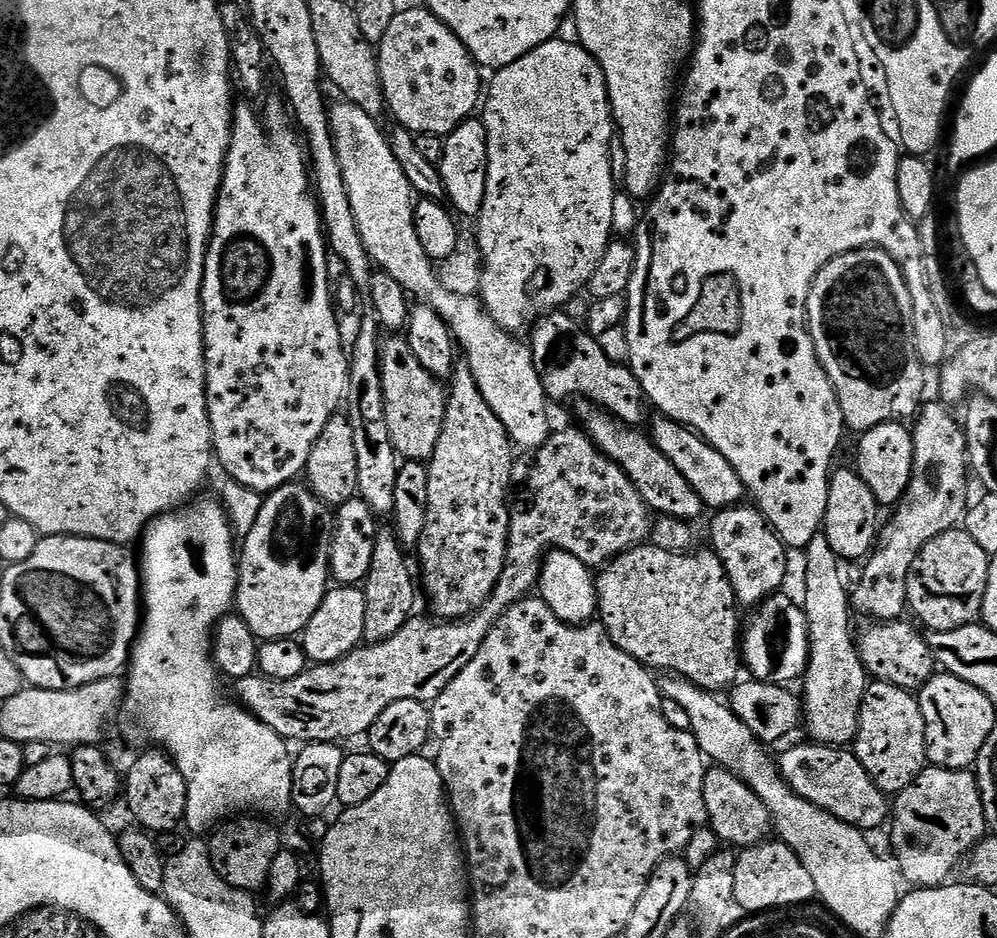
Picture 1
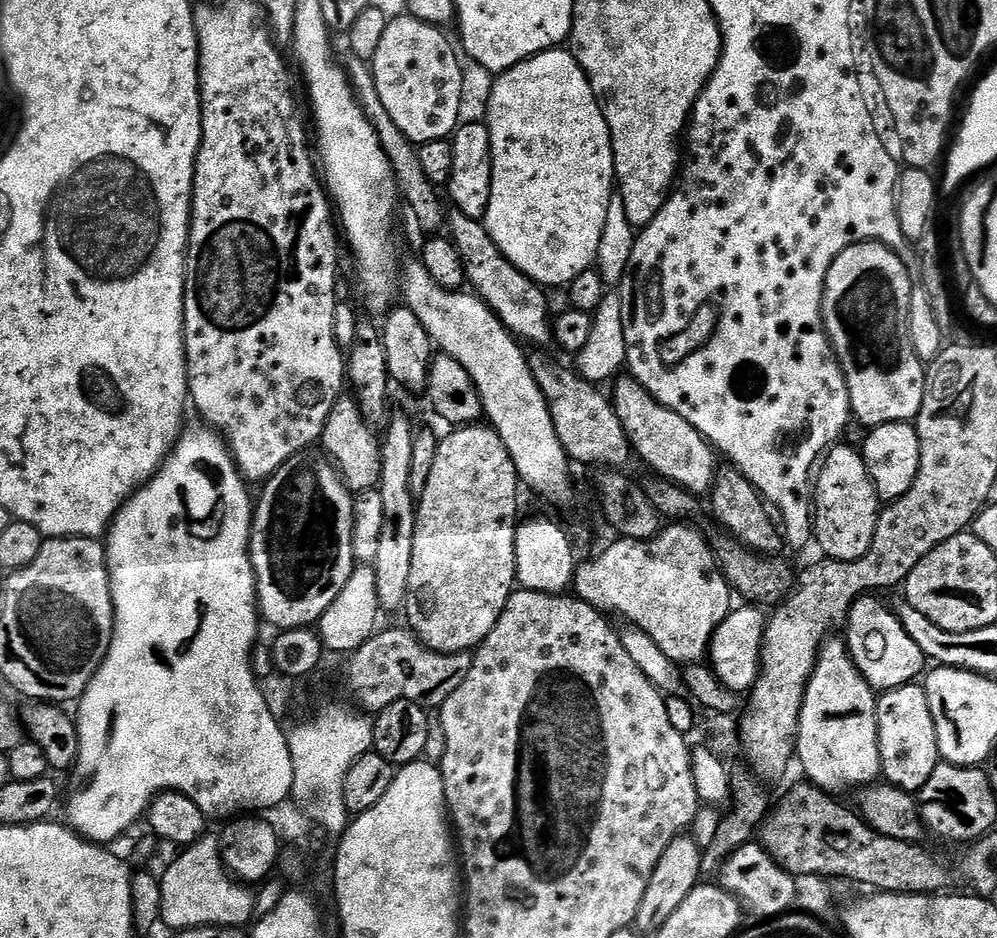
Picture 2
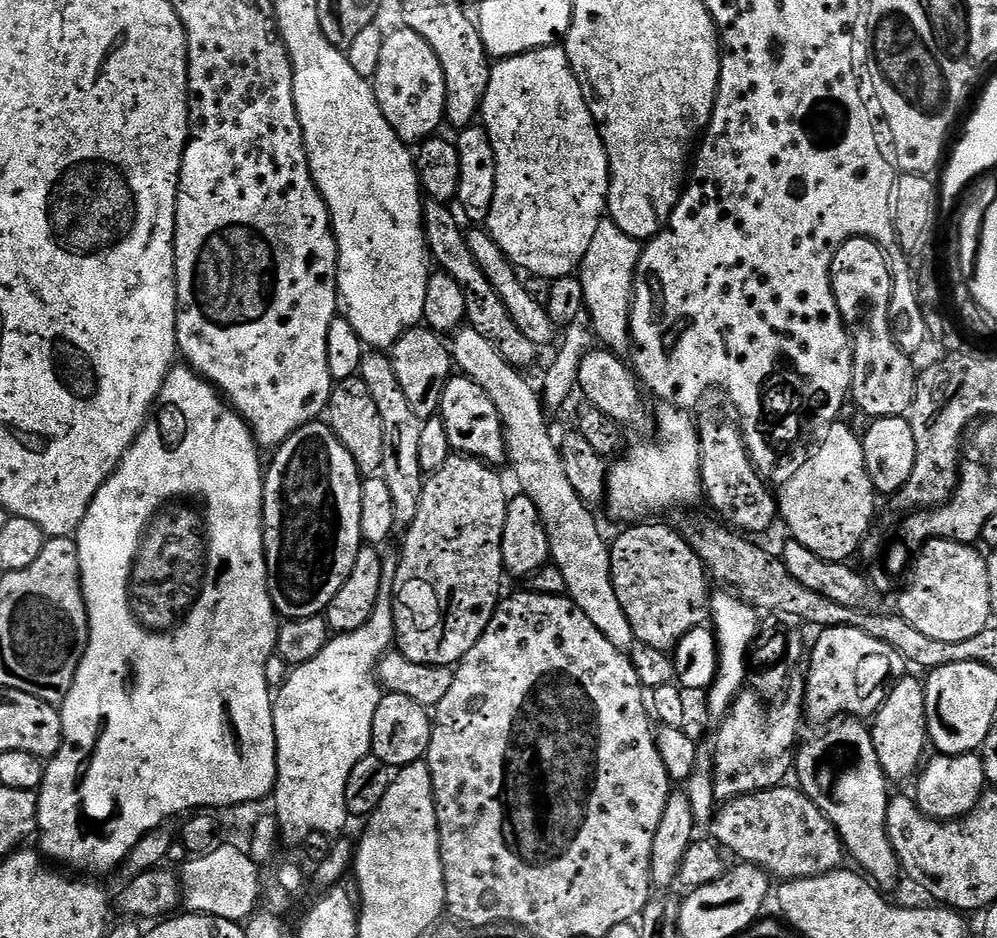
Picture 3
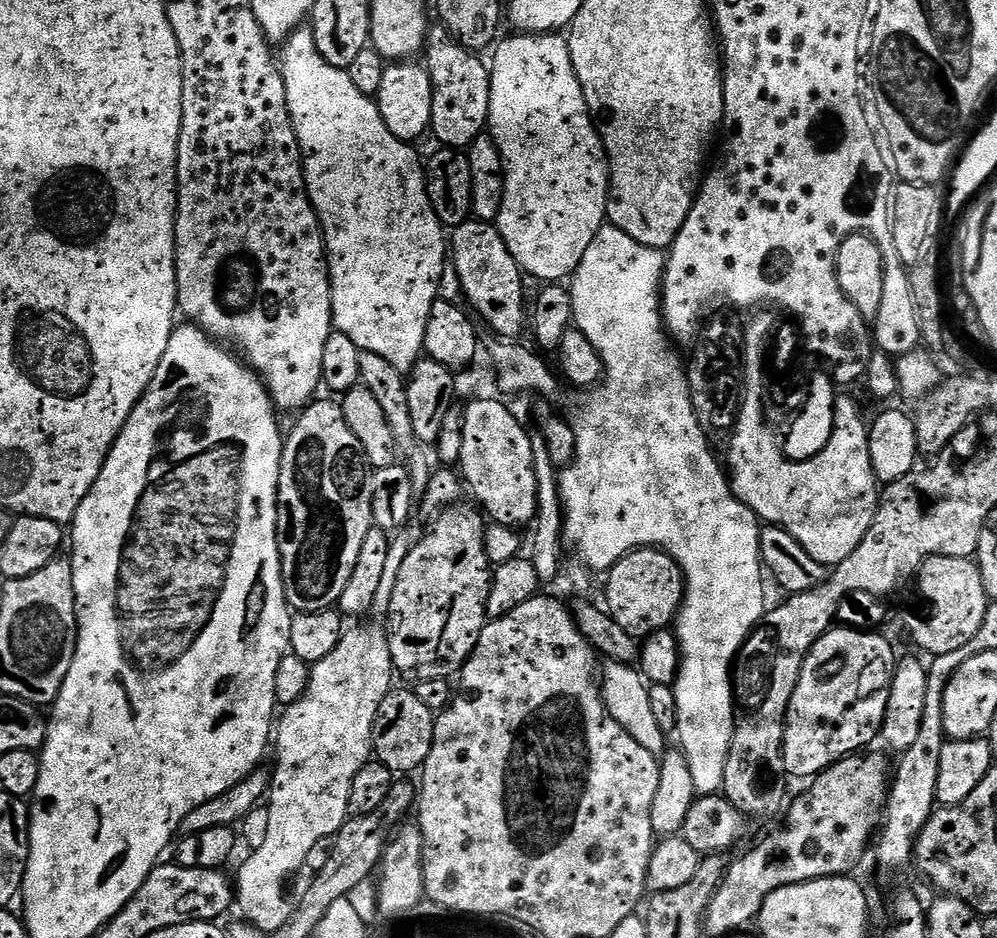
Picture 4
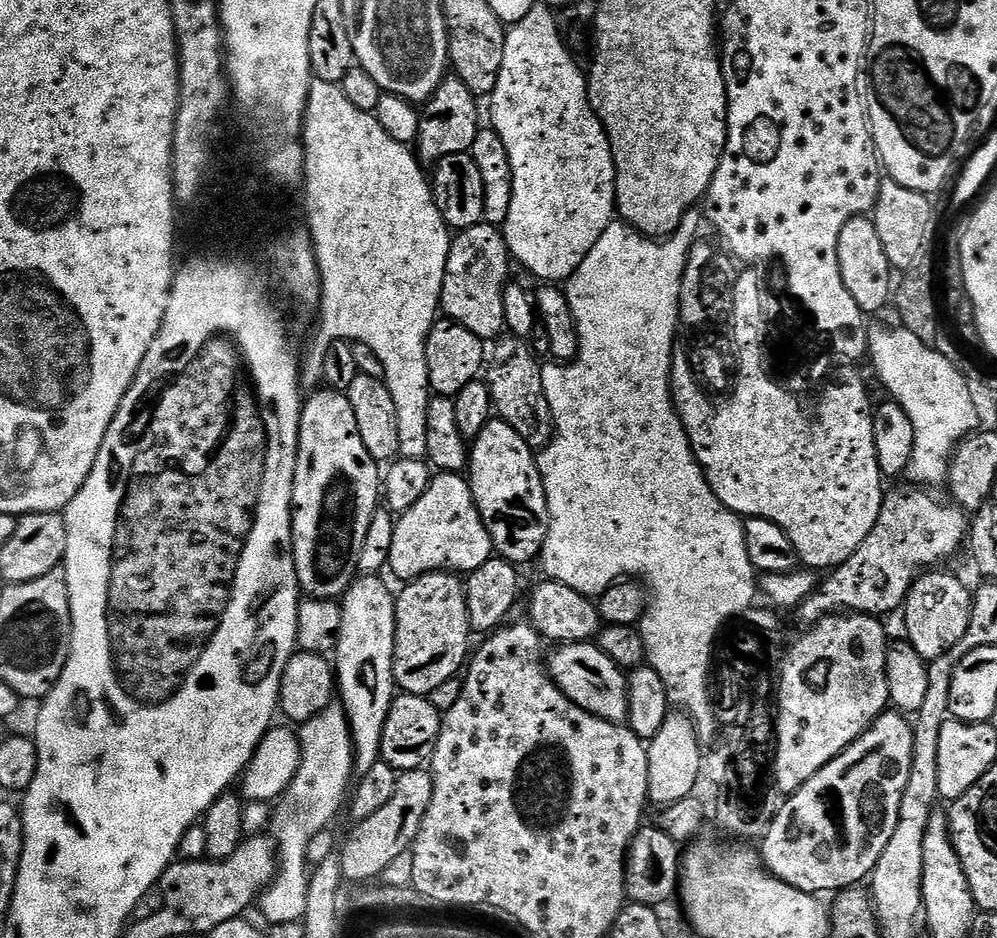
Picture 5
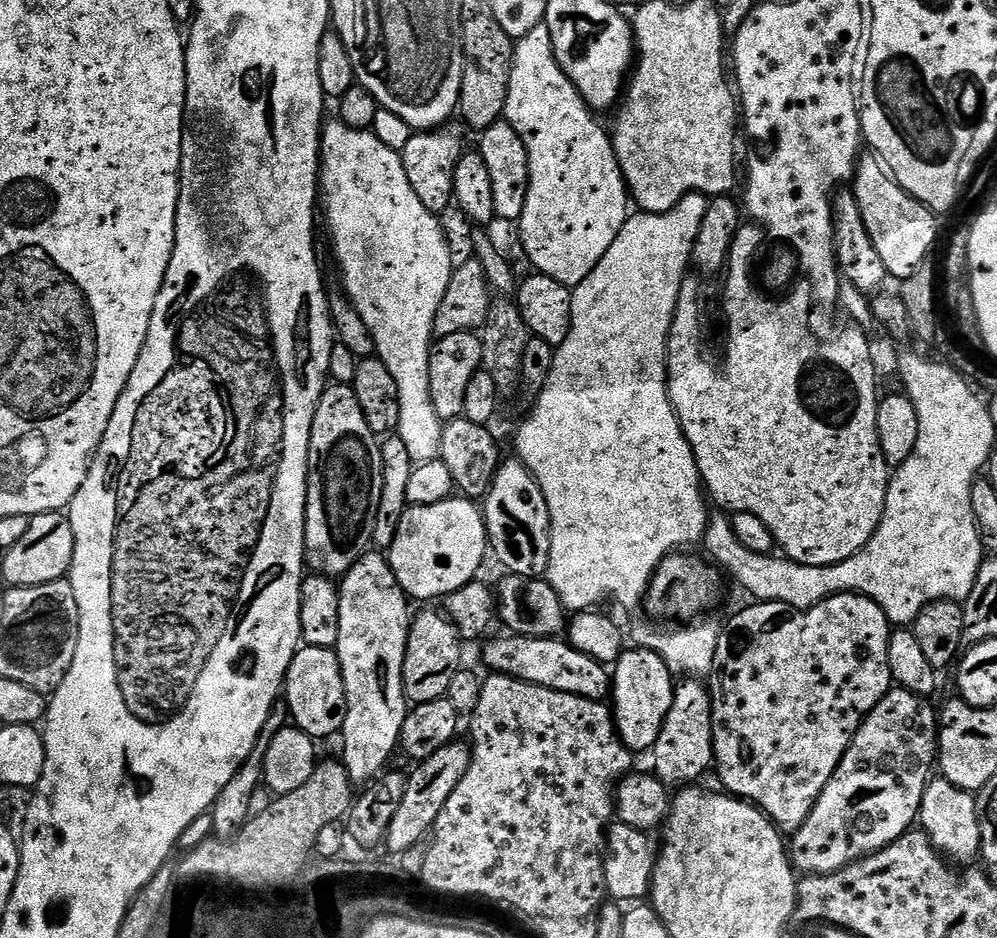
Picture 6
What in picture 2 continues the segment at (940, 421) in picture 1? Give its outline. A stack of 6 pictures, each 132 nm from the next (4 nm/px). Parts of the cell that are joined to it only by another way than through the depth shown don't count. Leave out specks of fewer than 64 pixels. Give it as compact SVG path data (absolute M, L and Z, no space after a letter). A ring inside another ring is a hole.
M876 594L859 596L848 609L846 643L853 664L861 672L865 682L873 690L885 693L891 688L901 688L903 684L913 683L925 671L926 657L922 654L922 650L918 650L914 638L906 634L896 613L887 603L883 604L880 598Z

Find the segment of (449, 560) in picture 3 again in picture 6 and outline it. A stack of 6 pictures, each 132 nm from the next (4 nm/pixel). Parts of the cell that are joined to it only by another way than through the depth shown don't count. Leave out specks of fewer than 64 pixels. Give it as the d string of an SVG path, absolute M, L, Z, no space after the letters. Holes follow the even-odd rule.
M439 612L415 613L406 642L404 662L404 693L413 705L443 700L454 674L461 671L462 641L448 617Z

